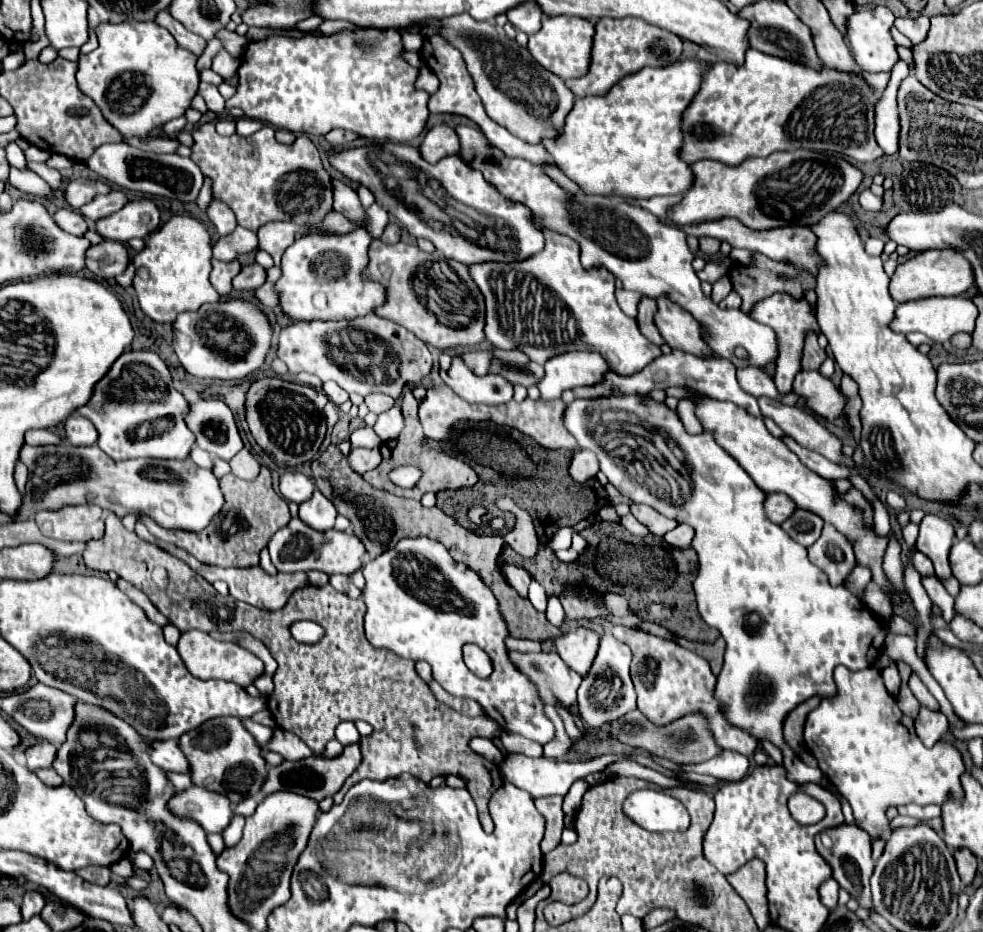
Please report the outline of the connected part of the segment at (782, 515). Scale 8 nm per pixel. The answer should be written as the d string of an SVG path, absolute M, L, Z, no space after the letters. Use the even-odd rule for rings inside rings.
M767 493L765 495L765 513L769 521L781 525L795 511L795 503L783 493Z

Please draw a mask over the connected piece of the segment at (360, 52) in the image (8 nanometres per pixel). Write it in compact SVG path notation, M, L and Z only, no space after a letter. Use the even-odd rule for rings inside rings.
M357 29L355 33L347 31L329 37L307 35L303 39L269 37L265 41L251 41L241 59L237 93L226 101L225 110L217 114L217 119L227 117L232 107L241 107L249 119L295 133L325 135L341 127L375 141L409 143L427 123L429 95L415 91L413 83L419 71L401 59L401 51L401 35L397 29Z

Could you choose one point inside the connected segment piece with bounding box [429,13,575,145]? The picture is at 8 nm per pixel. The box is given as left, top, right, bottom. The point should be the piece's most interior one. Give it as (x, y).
(530, 102)

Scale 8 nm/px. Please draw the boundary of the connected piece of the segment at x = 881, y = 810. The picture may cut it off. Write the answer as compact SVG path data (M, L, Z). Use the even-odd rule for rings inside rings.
M839 665L835 669L835 685L837 695L821 699L819 707L813 709L805 723L805 747L817 759L819 769L827 775L827 779L839 789L839 793L849 801L855 819L859 825L873 837L889 837L887 831L887 817L885 811L889 807L899 805L943 805L949 799L961 799L961 775L965 773L965 763L955 745L949 741L939 739L931 749L923 745L917 737L915 729L907 727L903 721L903 711L897 707L895 699L887 693L881 671L875 667L867 667L863 671L849 671L847 667Z

